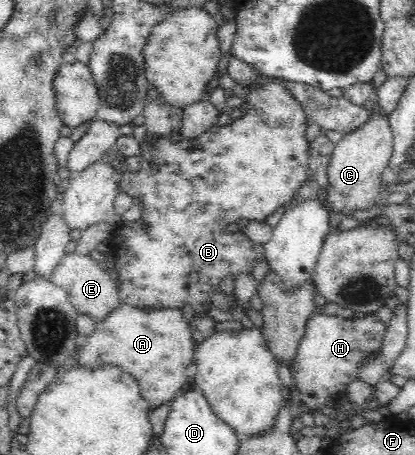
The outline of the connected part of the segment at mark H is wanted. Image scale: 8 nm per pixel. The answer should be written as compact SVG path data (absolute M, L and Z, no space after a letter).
M315 313L305 323L304 336L289 368L301 405L309 408L308 413L313 415L317 424L323 422L321 408L327 407L333 396L344 394L351 382L360 380L359 368L369 360L369 356L382 350L387 330L387 323L375 313L360 314L352 319Z

